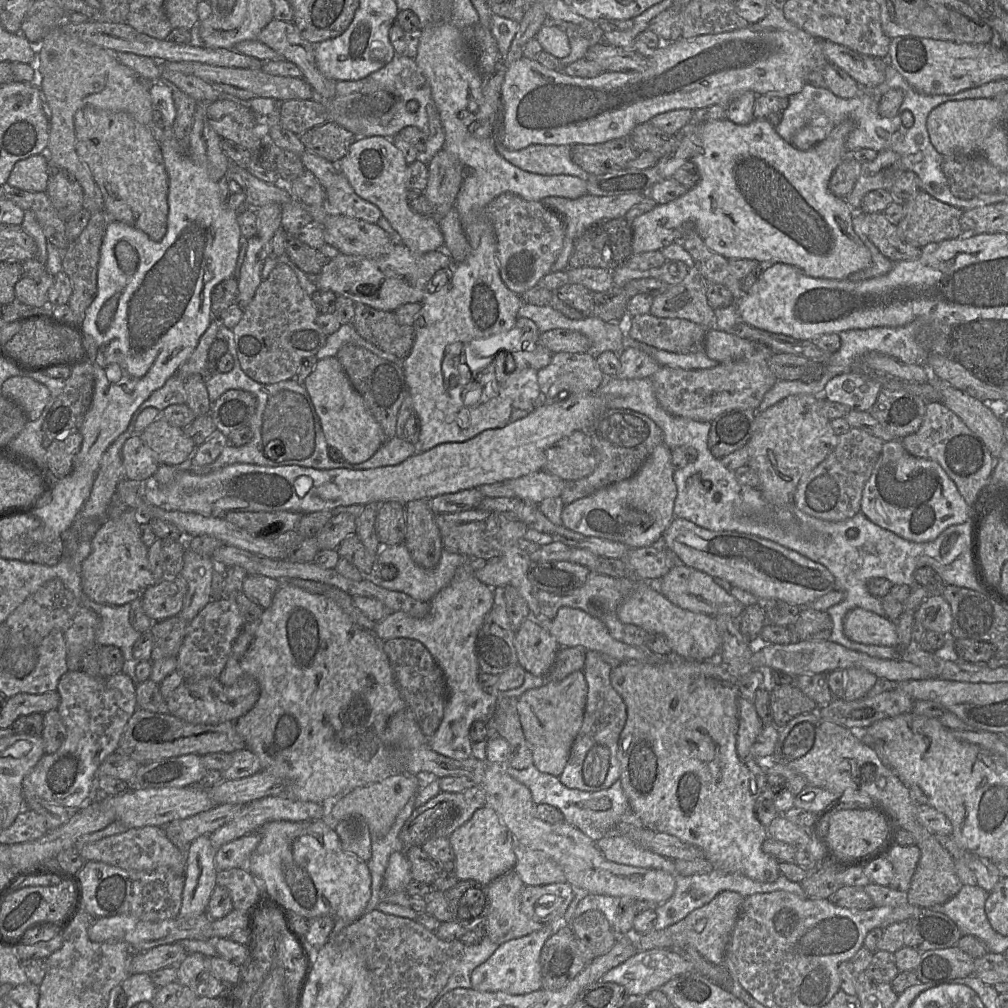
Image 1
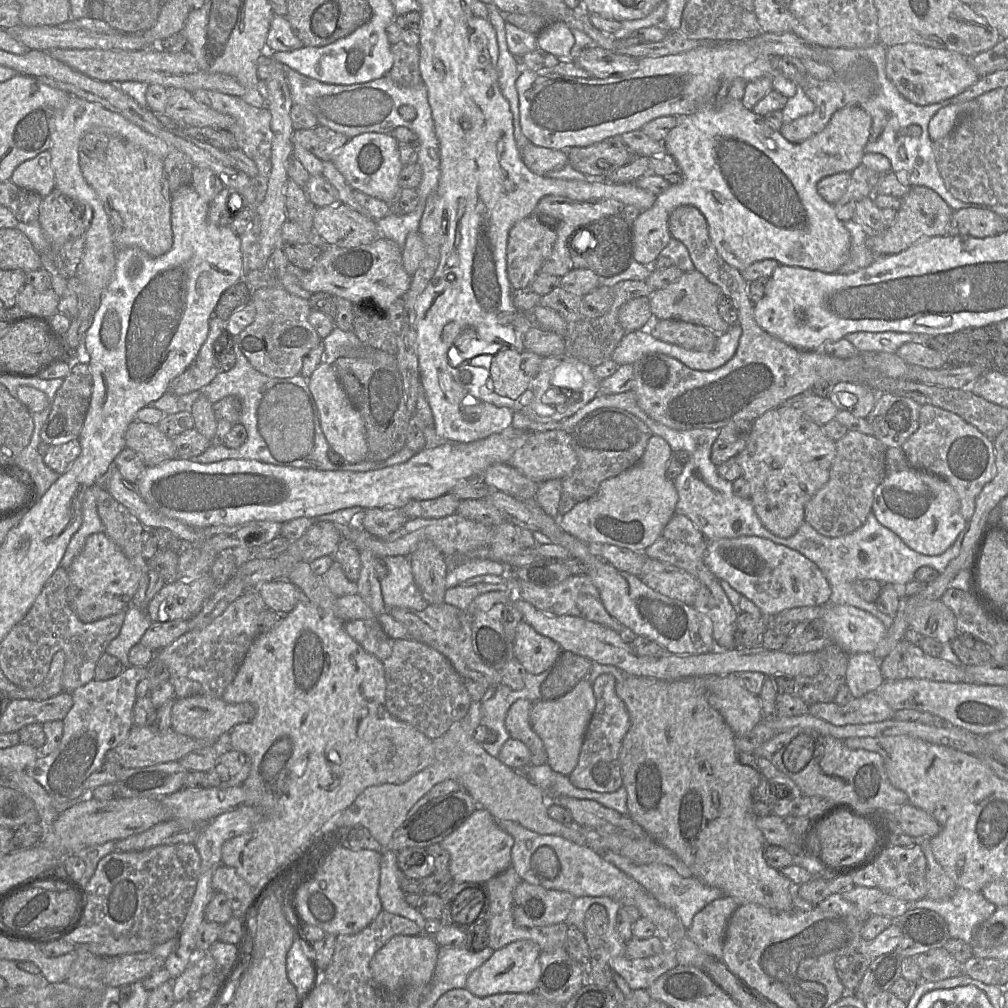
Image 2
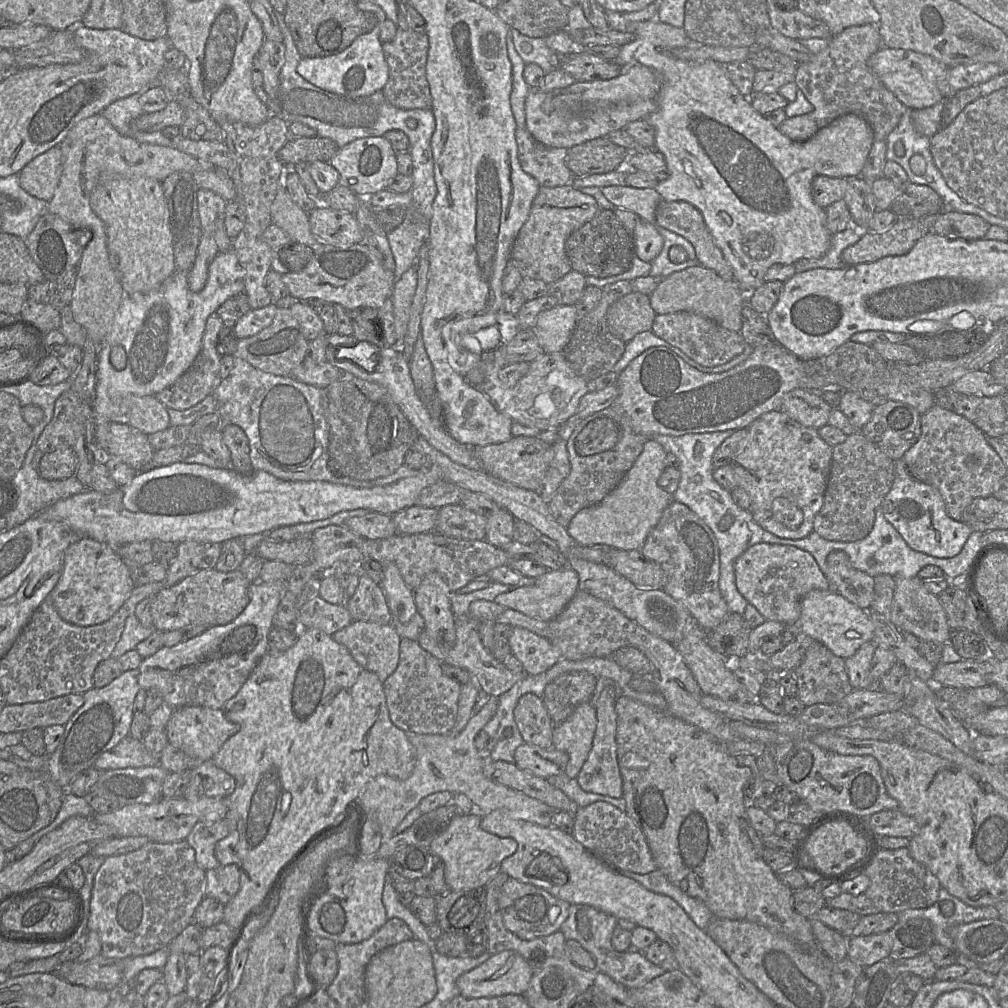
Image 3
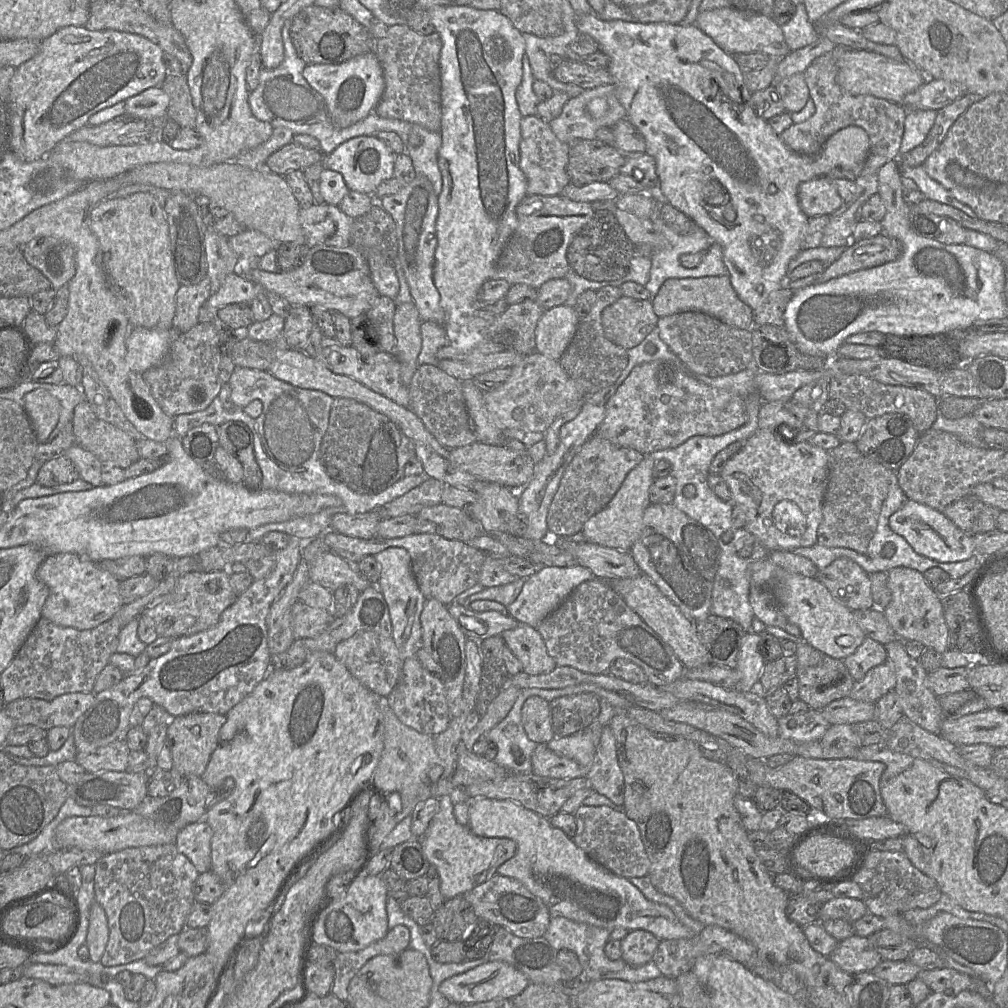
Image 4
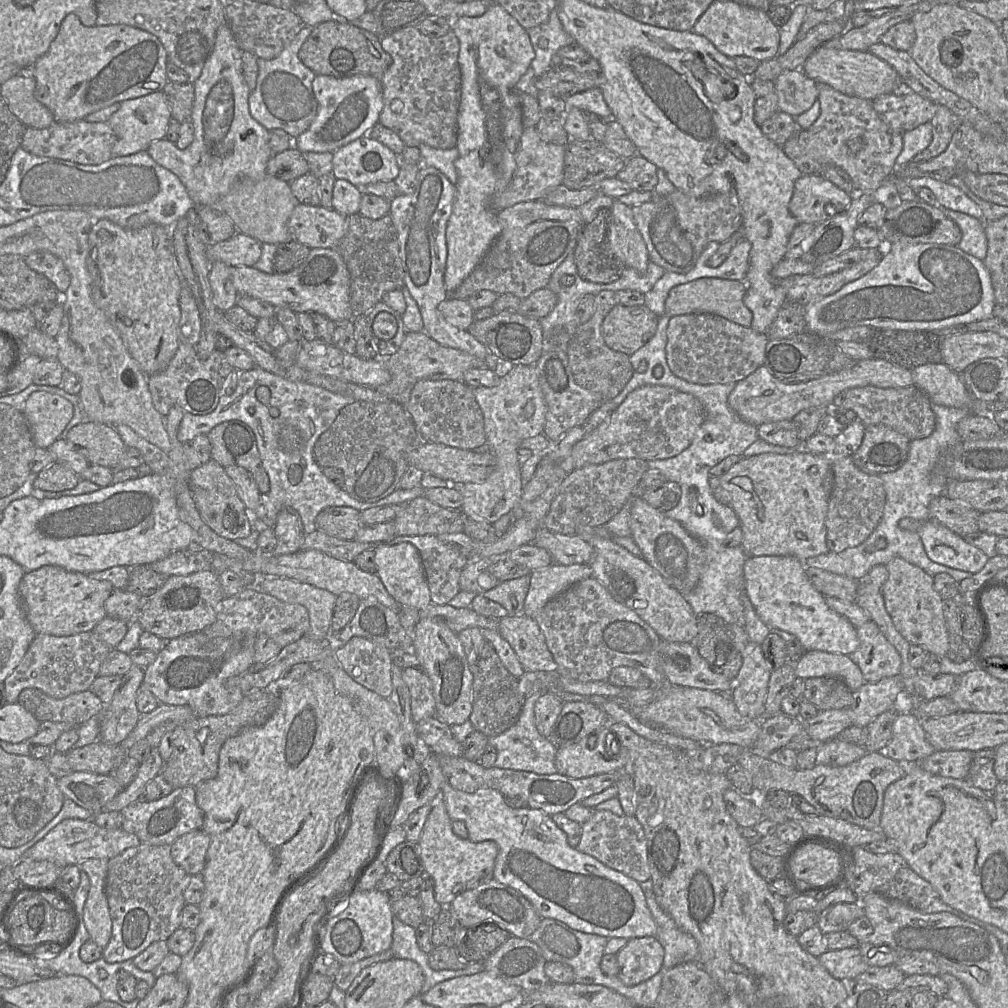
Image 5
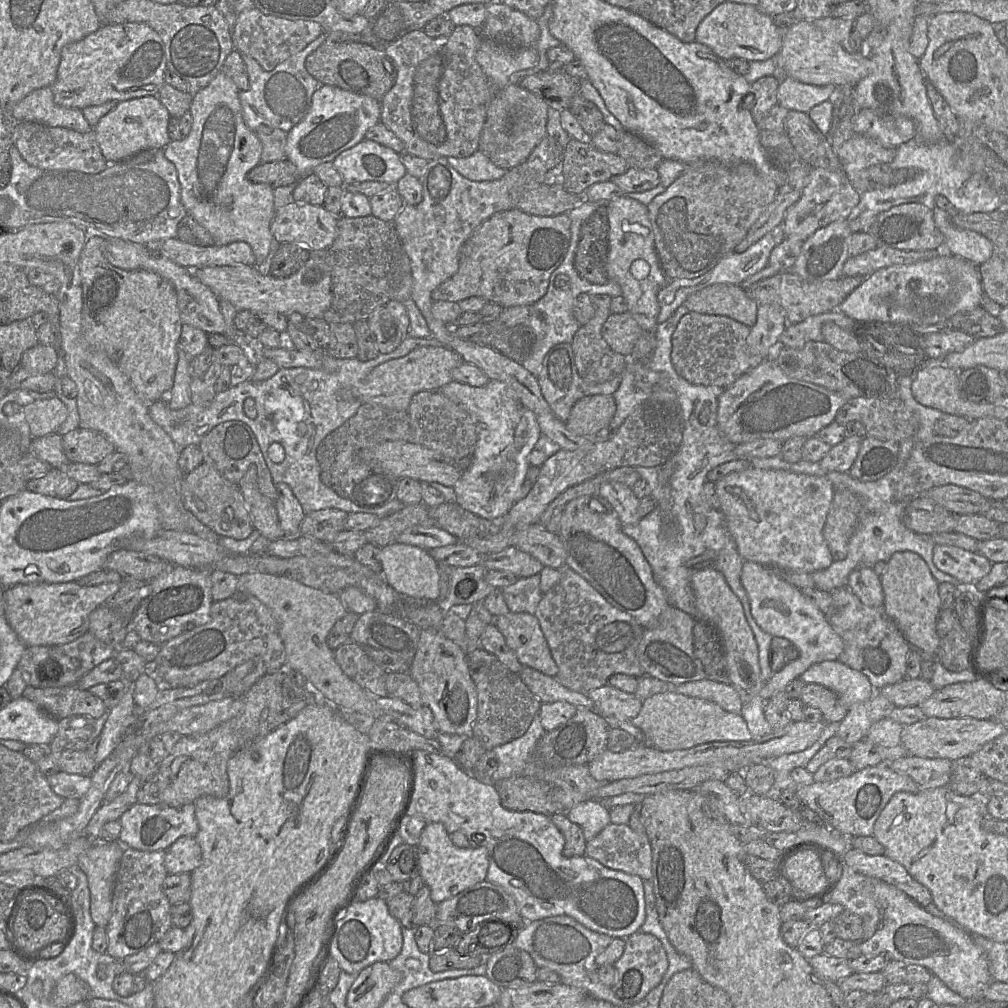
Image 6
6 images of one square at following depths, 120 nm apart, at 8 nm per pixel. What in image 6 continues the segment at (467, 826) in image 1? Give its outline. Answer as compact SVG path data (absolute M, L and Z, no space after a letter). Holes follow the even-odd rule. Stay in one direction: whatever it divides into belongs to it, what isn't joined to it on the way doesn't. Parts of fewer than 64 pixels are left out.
M440 822L427 823L418 844L420 876L430 888L431 899L439 904L465 889L486 880L489 858L485 847L459 848L453 844L445 826Z

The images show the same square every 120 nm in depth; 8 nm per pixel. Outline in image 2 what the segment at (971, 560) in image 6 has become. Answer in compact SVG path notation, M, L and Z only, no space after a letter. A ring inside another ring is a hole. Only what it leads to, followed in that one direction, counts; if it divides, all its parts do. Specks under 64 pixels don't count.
M900 447L887 448L885 459L886 474L875 489L872 513L914 551L931 556L942 554L966 525L956 491L945 479L911 467Z

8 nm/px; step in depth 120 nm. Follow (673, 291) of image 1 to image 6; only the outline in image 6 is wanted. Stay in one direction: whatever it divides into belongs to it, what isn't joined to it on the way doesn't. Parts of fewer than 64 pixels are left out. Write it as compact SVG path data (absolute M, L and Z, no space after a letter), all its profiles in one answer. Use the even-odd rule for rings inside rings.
M713 284L691 294L683 303L690 312L728 316L749 326L755 324L758 304L739 285Z

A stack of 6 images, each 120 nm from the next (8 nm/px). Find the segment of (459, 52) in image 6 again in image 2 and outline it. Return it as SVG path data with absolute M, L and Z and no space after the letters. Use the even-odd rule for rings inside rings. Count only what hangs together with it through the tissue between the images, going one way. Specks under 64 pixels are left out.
M401 41L391 46L394 57L393 67L387 74L392 81L403 87L414 87L423 82L420 68L419 46L409 46Z

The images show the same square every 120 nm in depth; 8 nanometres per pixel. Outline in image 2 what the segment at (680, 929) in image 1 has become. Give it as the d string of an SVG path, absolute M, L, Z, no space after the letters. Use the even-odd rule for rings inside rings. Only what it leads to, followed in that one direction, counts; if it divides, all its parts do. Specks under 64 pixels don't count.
M722 896L695 914L692 924L687 928L689 938L705 953L717 960L722 960L723 943L729 919L740 904L730 896Z

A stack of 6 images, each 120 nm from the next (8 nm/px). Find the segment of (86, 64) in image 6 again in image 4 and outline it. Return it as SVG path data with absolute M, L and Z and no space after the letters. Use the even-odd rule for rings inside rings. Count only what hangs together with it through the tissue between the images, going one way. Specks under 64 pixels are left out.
M66 26L59 29L56 33L41 41L39 51L35 56L18 68L15 68L15 73L10 80L10 92L6 107L11 128L11 148L13 152L27 162L45 157L53 150L57 143L64 140L71 133L87 125L89 118L95 113L113 106L118 102L125 102L130 97L148 88L161 86L168 74L163 62L163 55L163 50L157 44L137 34L116 30L92 31L85 27L76 26Z

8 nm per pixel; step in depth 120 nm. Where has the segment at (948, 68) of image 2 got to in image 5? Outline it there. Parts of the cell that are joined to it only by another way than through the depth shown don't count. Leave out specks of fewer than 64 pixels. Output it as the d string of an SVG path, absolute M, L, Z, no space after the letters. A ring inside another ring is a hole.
M822 45L806 59L801 69L816 82L828 84L843 94L868 100L890 94L903 83L890 64L869 51L833 49Z

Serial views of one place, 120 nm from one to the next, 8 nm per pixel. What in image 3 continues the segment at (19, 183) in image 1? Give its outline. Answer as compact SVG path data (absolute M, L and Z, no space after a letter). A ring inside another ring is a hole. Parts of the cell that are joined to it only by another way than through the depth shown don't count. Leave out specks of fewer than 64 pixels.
M53 146L32 159L19 173L21 187L30 195L50 201L62 173L62 152Z

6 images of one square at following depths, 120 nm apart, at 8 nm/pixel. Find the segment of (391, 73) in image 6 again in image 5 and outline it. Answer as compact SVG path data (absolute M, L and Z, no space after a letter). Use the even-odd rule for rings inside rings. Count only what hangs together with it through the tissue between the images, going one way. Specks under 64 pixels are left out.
M338 18L313 27L298 56L316 75L337 79L364 74L373 76L381 82L382 76L392 64L391 56L381 47L379 36Z

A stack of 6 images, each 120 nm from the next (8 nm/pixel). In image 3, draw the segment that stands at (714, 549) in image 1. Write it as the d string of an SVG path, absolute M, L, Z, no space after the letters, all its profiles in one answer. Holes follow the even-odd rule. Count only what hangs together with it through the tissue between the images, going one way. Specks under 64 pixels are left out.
M757 543L735 561L735 584L740 594L766 620L795 624L800 617L802 598L811 590L829 590L830 585L814 557L794 546Z

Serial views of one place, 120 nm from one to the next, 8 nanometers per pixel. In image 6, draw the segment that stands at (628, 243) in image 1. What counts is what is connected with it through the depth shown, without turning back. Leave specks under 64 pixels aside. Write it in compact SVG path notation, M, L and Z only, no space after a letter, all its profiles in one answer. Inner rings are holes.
M607 205L598 207L583 223L574 268L578 275L594 285L608 283L609 222Z

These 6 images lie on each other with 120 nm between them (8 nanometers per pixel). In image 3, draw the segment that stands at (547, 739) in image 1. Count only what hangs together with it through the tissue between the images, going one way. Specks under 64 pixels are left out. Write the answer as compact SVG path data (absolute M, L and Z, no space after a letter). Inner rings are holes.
M584 702L565 721L554 726L552 746L569 755L564 774L570 778L578 776L591 751L597 727L596 716L596 707Z

